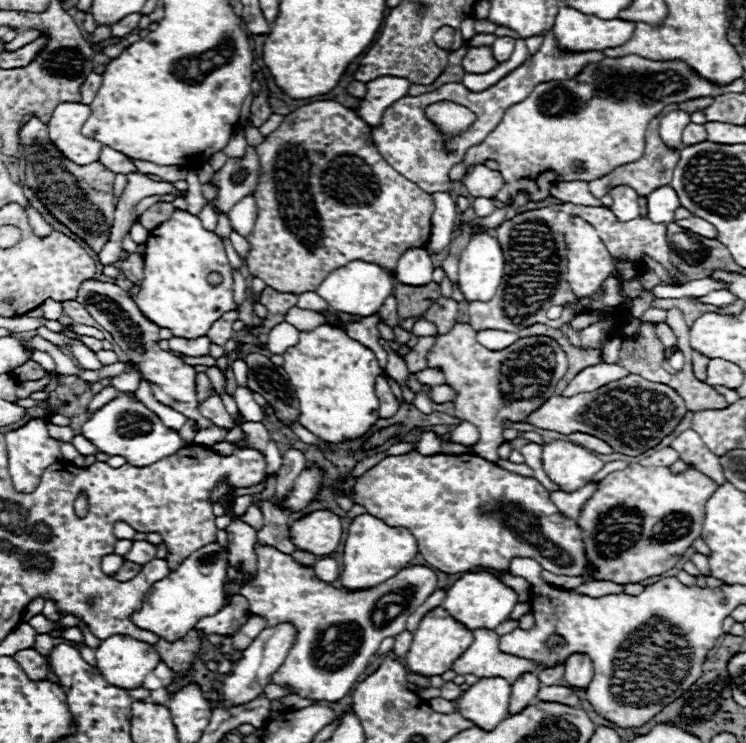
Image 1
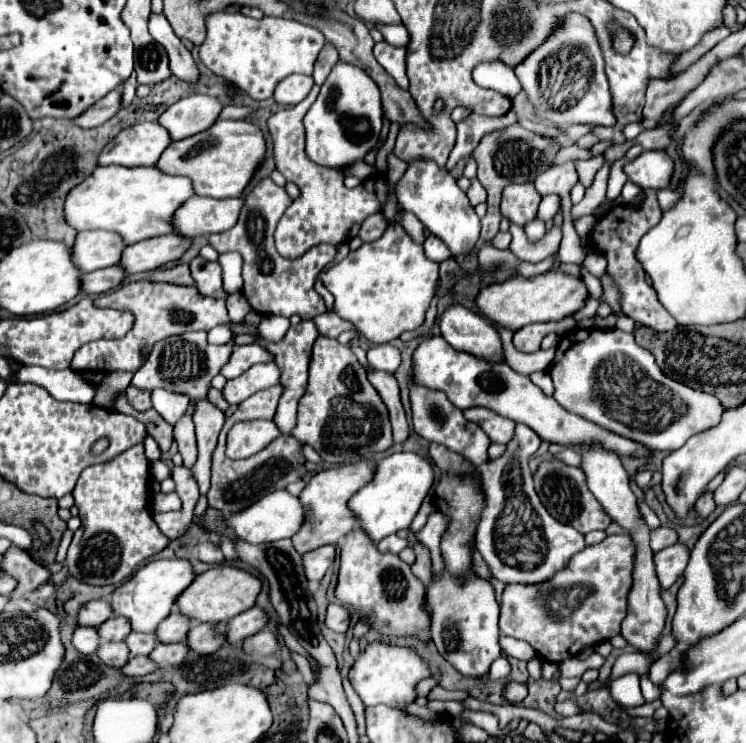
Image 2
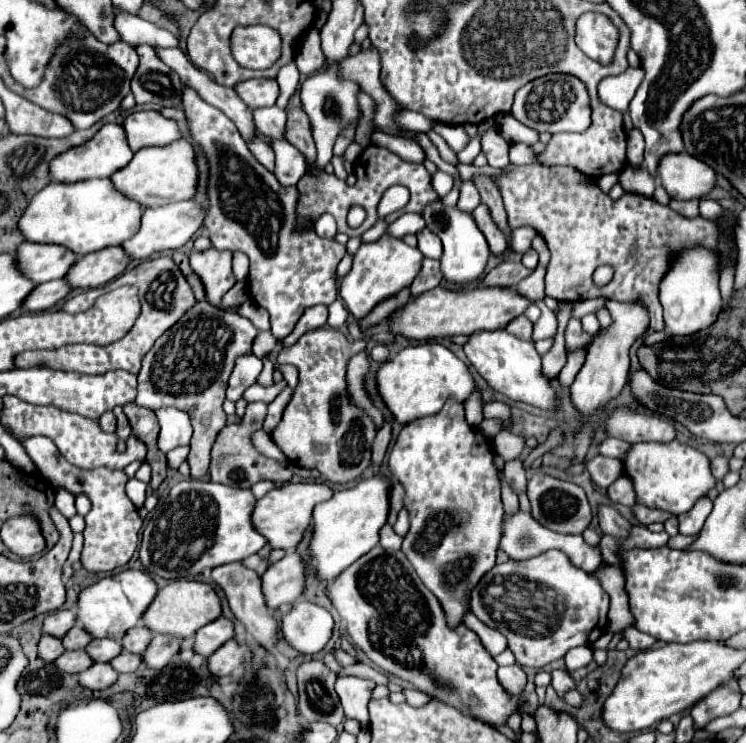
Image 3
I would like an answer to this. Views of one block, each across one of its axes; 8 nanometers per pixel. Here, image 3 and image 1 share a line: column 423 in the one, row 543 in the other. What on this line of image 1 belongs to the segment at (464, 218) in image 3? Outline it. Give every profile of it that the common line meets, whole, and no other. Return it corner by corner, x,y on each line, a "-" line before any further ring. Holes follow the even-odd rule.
212,542
196,550
194,554
190,554
190,558
186,558
186,562
182,562
182,566
178,566
178,570
152,584
152,588
148,590
142,602
142,608
130,614
132,624
140,626
142,630
150,630
158,634
166,642
174,642
182,638
188,630
196,626
200,618
216,614
226,604
222,590
226,578
226,562
228,562
228,554
220,552
218,542

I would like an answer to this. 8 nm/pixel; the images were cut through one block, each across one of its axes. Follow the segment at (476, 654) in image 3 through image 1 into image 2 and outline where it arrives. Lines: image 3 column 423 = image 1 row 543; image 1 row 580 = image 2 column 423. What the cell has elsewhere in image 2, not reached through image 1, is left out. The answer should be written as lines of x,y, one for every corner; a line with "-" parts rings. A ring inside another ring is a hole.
354,528
340,542
340,574
336,598
342,604
352,604
360,614
368,616
372,628
384,636
414,636
424,642
430,640
430,618
422,608
424,584
396,554
380,554
368,534
360,528

